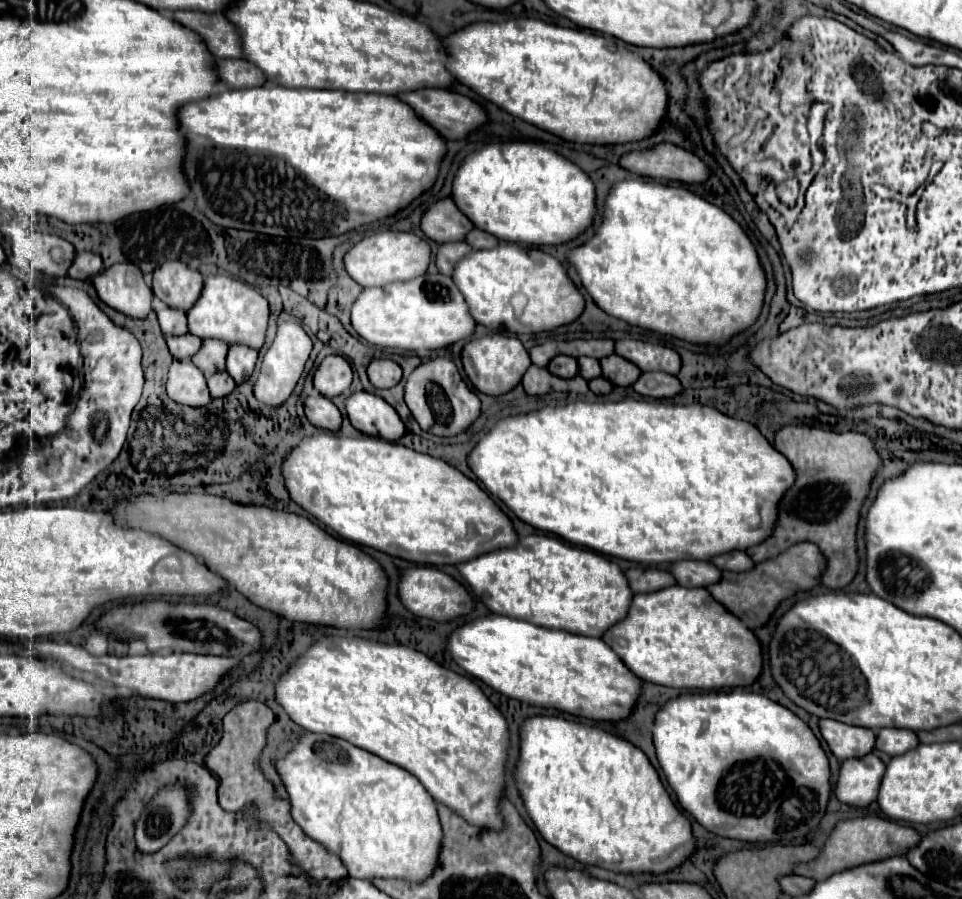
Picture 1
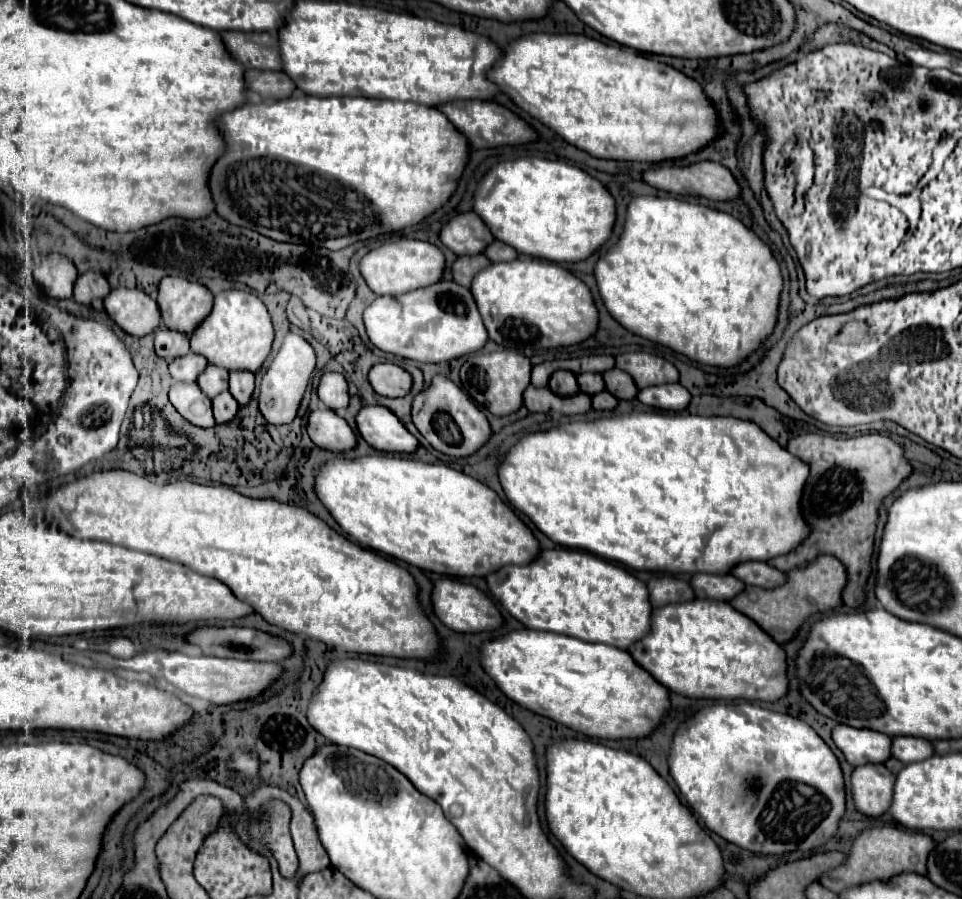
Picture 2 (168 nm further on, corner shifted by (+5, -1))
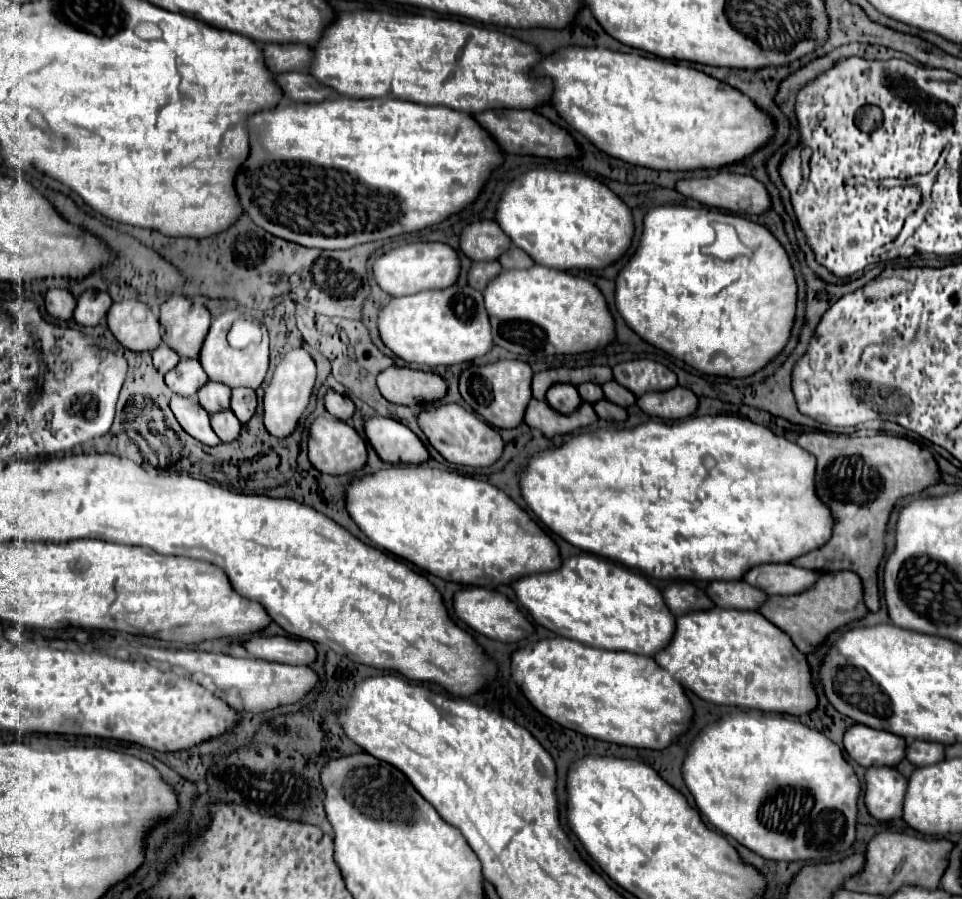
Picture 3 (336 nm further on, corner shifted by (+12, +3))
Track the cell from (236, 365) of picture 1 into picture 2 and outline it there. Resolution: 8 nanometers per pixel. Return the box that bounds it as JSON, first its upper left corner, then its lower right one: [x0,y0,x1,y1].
[229,371,255,407]

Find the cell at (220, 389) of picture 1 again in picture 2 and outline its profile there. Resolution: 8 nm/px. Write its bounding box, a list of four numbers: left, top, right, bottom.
[213,391,239,425]

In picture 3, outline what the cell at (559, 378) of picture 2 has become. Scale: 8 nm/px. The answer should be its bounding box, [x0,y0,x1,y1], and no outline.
[546,383,582,411]

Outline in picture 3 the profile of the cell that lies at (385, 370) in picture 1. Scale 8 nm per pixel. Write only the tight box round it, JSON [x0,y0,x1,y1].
[376,365,446,405]

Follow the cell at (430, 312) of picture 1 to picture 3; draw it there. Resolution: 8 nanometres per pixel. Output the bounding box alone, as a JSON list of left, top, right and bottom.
[376,285,492,365]

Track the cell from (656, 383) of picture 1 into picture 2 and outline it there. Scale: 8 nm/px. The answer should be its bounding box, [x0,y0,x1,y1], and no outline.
[637,383,691,411]

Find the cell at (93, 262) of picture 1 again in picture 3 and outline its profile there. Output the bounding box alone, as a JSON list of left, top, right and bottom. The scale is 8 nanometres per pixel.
[74,289,112,327]

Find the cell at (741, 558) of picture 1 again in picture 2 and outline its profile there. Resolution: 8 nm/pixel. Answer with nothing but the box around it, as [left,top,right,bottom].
[731,561,787,589]

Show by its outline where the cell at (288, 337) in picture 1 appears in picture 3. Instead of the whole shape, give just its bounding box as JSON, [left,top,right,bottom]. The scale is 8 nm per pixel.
[264,347,316,437]

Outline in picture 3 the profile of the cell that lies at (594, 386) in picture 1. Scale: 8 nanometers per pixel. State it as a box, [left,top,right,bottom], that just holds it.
[592,399,626,421]

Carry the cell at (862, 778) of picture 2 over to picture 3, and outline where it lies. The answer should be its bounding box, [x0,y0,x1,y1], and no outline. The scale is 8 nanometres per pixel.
[864,767,904,821]

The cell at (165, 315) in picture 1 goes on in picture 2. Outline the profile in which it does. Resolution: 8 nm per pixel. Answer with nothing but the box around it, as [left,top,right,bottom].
[155,325,189,361]

